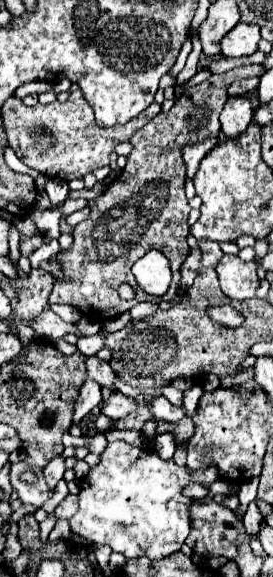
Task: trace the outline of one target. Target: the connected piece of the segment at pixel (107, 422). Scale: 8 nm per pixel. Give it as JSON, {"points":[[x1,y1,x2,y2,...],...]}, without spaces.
{"points":[[100,413,95,417,95,426,93,429,89,430,87,435,93,436,97,432,105,432,110,429,112,419]]}

